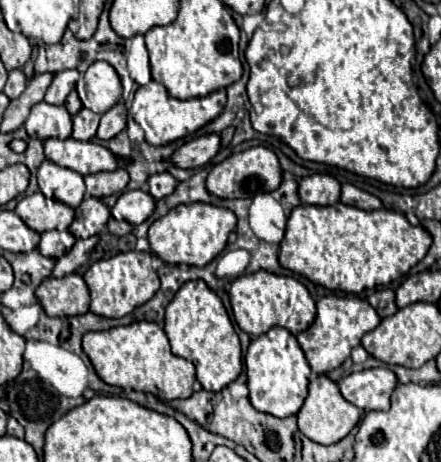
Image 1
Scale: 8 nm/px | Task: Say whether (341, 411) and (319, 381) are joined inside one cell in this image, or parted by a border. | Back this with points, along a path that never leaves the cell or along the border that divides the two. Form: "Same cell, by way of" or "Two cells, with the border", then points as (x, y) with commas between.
Same cell, by way of (327, 396)

